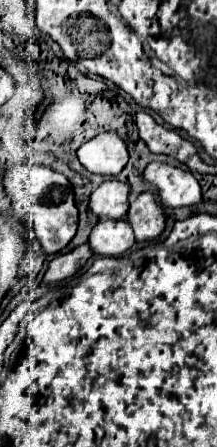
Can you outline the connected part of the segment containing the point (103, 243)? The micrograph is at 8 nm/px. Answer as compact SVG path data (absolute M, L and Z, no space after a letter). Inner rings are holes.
M100 220L88 236L88 246L98 256L120 256L132 244L134 234L126 220Z

